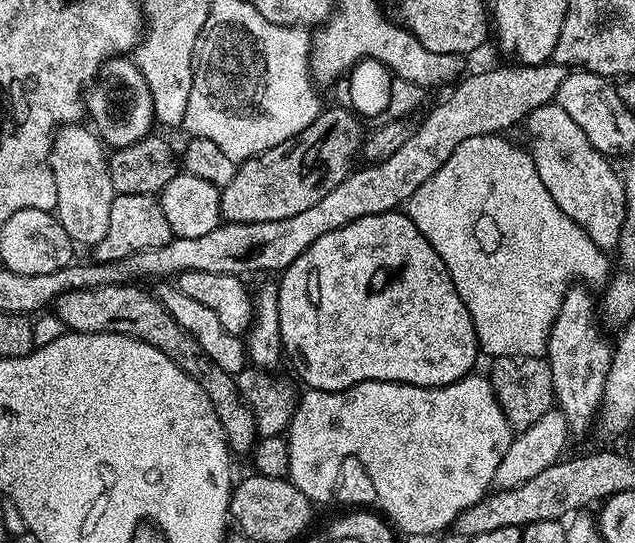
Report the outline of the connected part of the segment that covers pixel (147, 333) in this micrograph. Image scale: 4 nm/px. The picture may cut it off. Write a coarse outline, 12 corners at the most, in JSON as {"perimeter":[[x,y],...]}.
{"perimeter":[[128,283],[53,302],[64,330],[116,333],[173,359],[209,395],[232,454],[254,413],[152,292]]}

